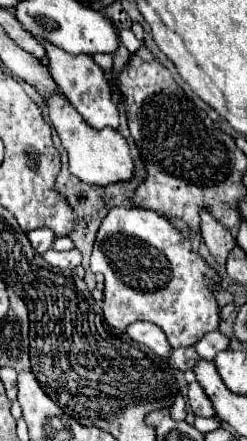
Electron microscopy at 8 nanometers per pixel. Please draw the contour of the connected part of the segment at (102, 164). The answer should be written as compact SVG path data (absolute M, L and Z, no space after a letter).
M53 97L53 101L45 101L49 109L49 119L55 131L61 137L65 151L69 153L69 171L85 183L91 185L107 185L117 181L127 181L133 175L133 161L129 155L129 147L125 137L111 127L95 129L91 127L77 109L69 103L69 99L61 101L61 97Z

